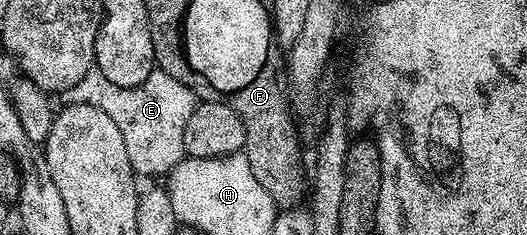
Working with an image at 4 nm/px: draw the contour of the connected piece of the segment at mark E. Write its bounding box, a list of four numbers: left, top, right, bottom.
[66,69,197,175]

